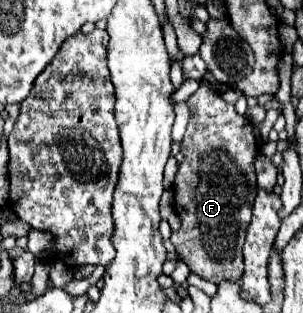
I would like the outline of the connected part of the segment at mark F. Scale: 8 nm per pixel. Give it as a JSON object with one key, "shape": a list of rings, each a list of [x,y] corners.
{"shape":[[[201,82],[197,92],[187,100],[189,104],[189,124],[181,142],[183,162],[179,164],[173,194],[175,194],[175,212],[181,218],[181,228],[171,234],[171,242],[177,254],[185,260],[185,264],[203,280],[221,282],[221,280],[241,280],[243,276],[243,240],[245,228],[249,226],[249,216],[253,208],[253,196],[257,196],[257,178],[255,178],[255,156],[259,150],[259,142],[253,134],[253,124],[235,112],[231,104],[227,104],[217,90],[213,90],[207,82]]]}

